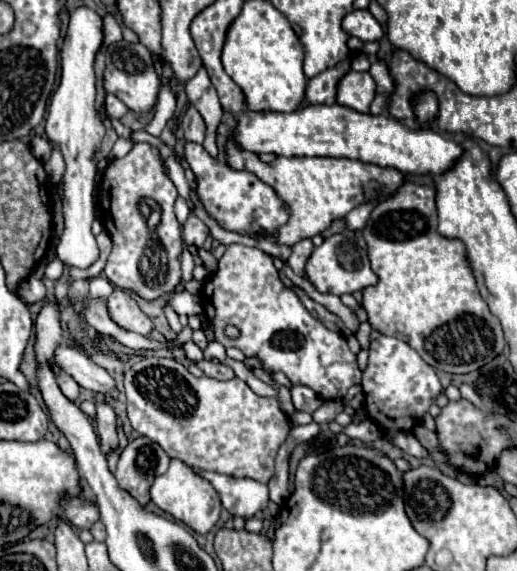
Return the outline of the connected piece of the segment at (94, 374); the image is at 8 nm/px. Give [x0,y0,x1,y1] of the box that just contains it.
[52,344,118,398]

